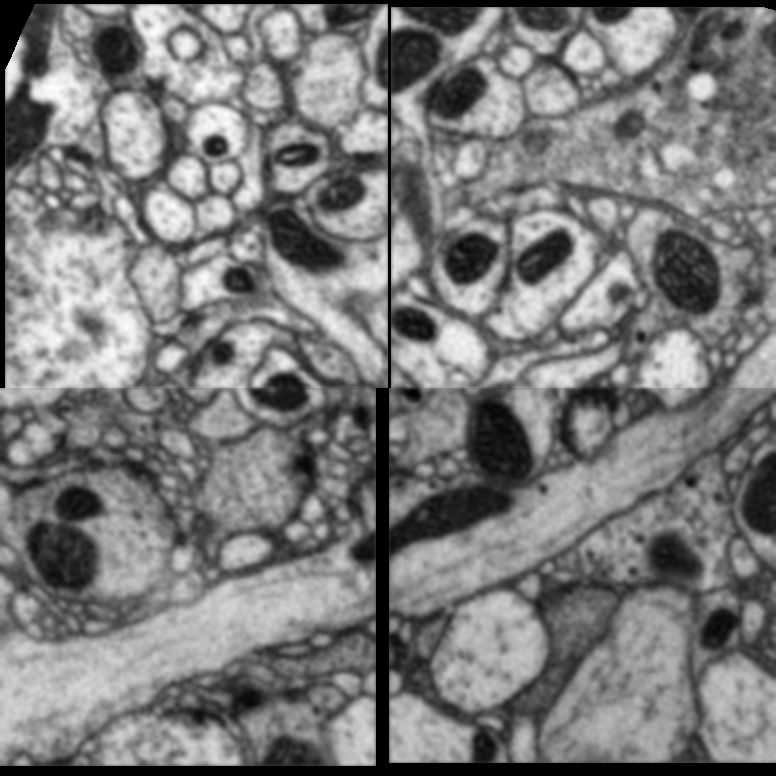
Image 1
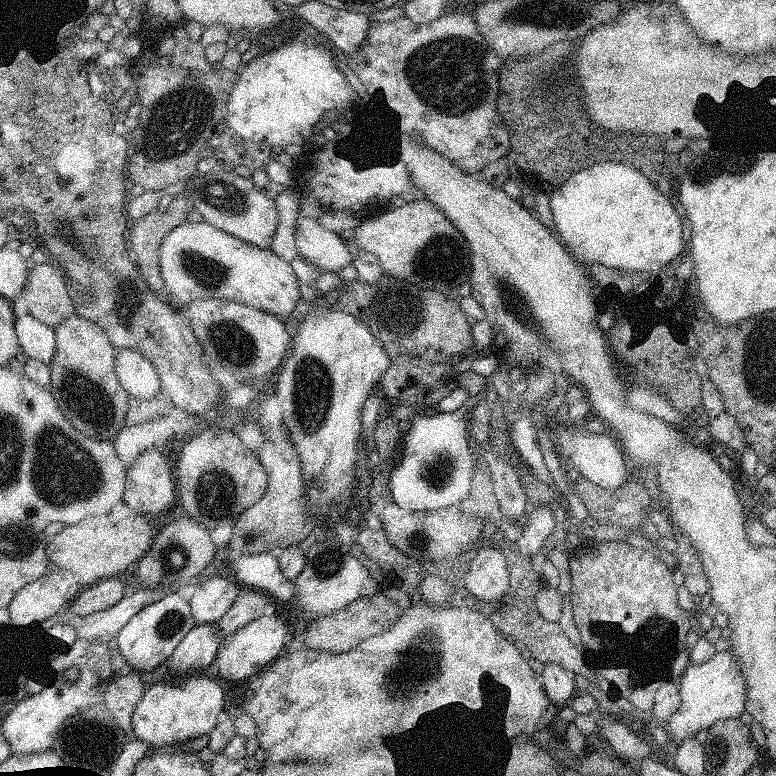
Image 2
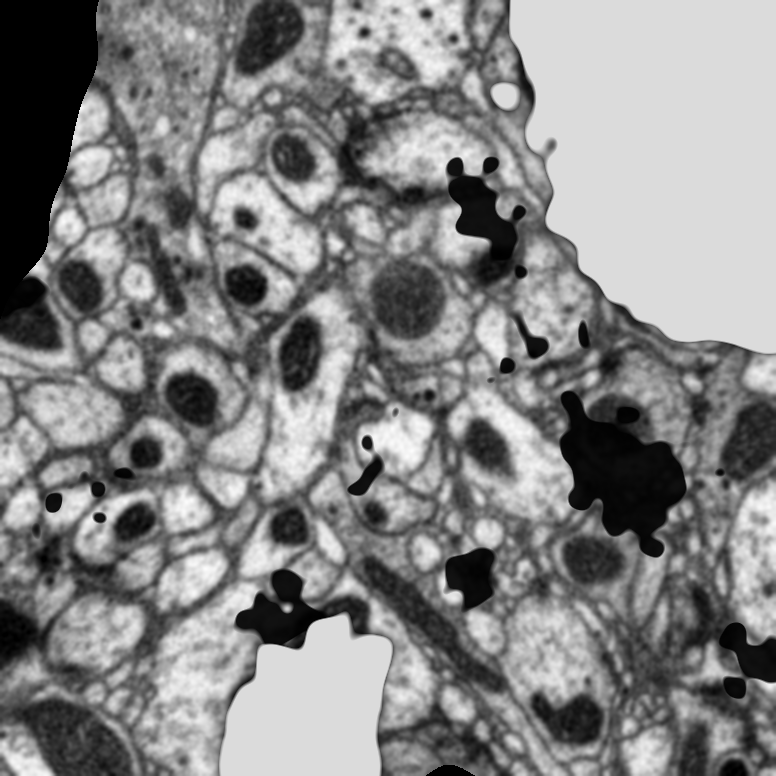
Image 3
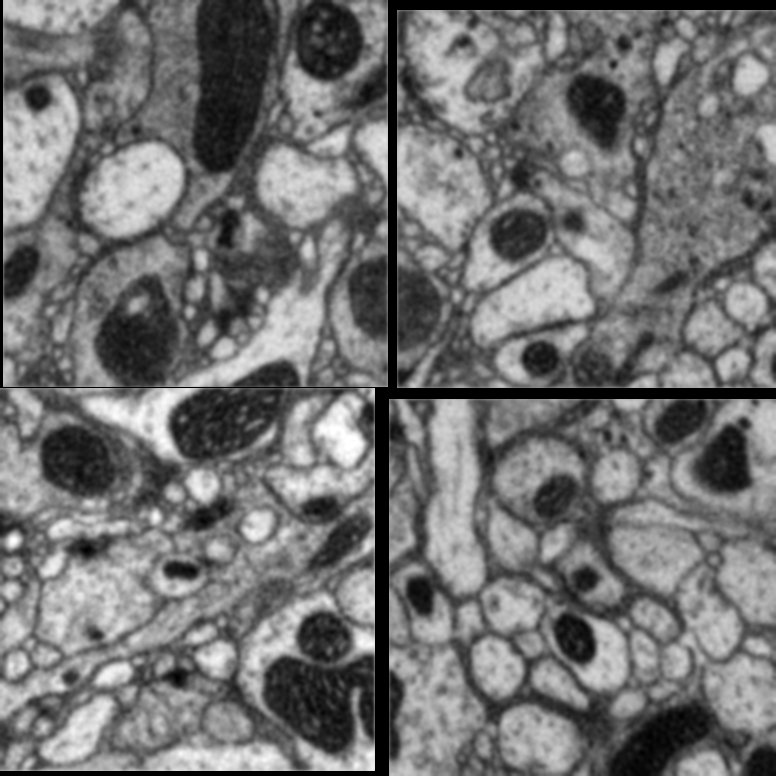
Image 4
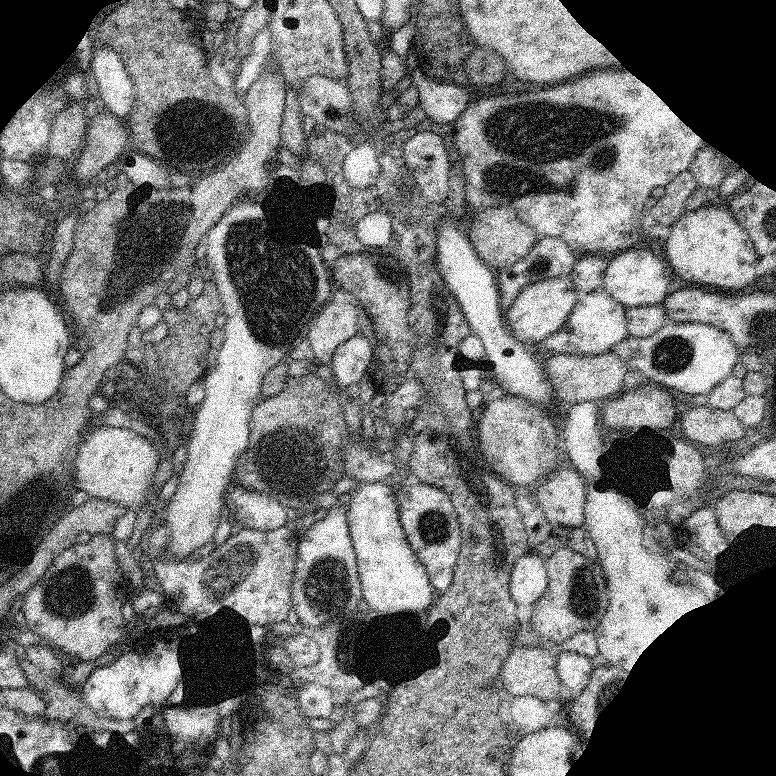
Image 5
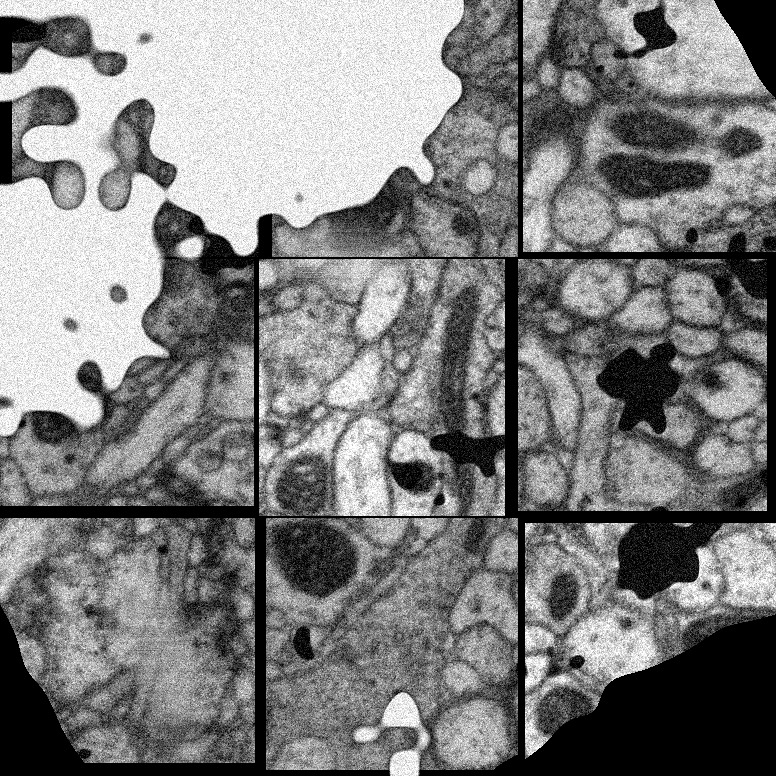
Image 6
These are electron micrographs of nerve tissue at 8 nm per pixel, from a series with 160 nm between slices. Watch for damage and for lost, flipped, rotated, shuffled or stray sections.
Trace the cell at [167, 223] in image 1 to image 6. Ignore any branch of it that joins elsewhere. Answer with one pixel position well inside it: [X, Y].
[694, 295]

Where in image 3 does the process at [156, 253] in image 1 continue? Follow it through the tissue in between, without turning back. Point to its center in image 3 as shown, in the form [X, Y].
[310, 577]

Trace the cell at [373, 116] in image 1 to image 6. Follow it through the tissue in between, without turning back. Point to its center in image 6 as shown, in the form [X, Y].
[545, 481]

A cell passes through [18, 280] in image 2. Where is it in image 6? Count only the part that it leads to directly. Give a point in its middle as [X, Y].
[458, 676]

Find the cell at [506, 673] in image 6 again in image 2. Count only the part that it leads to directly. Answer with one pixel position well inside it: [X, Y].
[48, 299]

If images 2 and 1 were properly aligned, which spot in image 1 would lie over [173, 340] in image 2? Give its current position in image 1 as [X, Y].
[479, 205]

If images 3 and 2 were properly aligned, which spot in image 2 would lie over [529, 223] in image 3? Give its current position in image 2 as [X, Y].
[472, 208]

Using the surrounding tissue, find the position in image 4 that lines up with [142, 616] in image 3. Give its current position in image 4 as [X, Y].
[509, 697]

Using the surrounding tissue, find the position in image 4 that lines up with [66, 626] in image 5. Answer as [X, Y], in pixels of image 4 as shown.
[346, 21]

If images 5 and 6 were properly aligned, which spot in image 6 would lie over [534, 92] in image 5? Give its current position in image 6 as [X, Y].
[655, 85]

